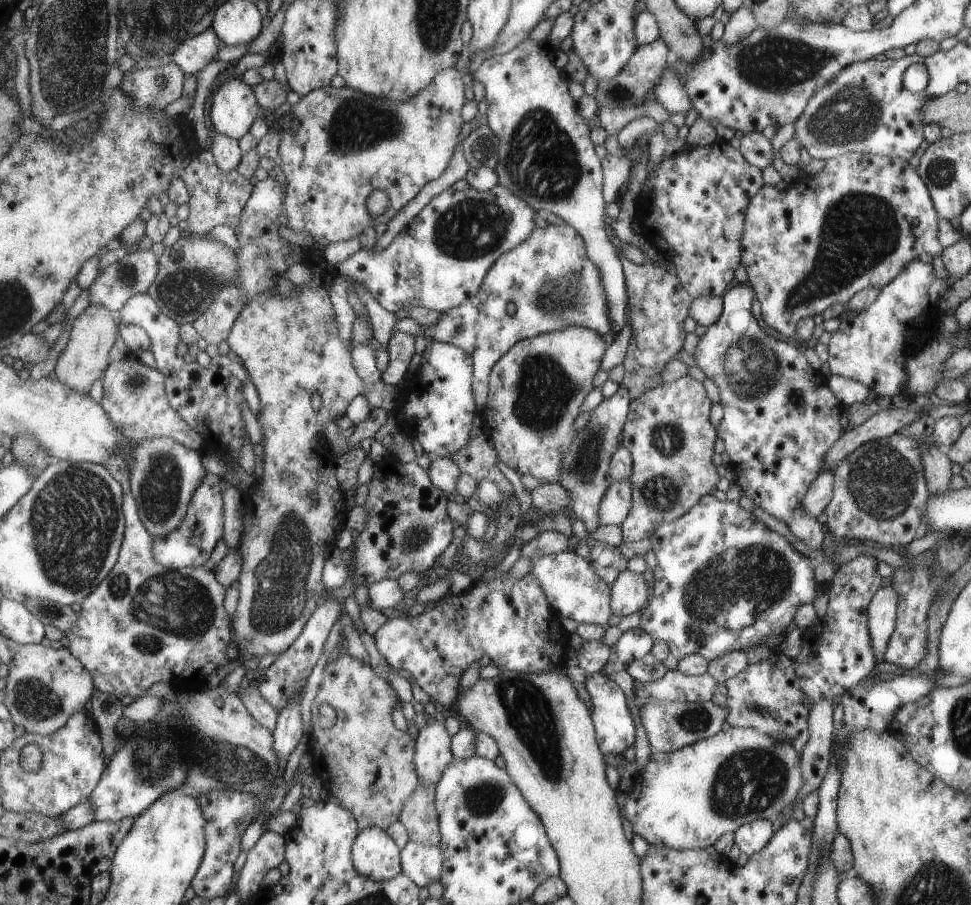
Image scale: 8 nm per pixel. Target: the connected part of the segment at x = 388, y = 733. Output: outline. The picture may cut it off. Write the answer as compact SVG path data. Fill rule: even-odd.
M340 649L337 658L324 666L320 686L310 706L311 731L307 742L310 769L321 780L327 796L333 796L341 807L350 810L359 831L370 826L385 830L397 821L402 806L419 783L413 763L413 740L407 731L399 731L391 723L391 708L395 702L401 704L388 682L377 677L367 662L357 660ZM323 703L336 712L335 723L330 728L320 727L317 720L317 709Z

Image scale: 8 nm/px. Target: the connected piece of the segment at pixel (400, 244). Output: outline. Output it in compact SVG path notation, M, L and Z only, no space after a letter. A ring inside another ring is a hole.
M499 184L486 191L476 191L469 186L465 190L456 191L449 187L426 202L382 251L375 252L361 247L335 268L340 276L348 276L350 280L362 283L373 299L391 314L409 306L411 309L423 307L443 314L477 293L491 265L503 253L530 236L536 226L533 223L535 213L533 206Z

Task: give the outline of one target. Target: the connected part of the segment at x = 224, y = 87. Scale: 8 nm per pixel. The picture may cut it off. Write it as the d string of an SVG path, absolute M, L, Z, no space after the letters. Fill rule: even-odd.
M227 77L208 94L211 126L217 133L237 140L250 130L259 110L254 91L240 78Z

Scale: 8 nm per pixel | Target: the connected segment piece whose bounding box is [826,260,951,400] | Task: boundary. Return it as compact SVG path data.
M920 260L910 261L893 281L882 286L870 305L860 311L845 310L841 313L839 327L830 333L827 345L826 365L830 368L830 374L859 381L878 395L892 400L897 399L906 386L907 358L915 352L916 348L927 342L927 338L931 338L936 333L935 328L942 316L939 315L939 298L943 298L943 294L947 294L947 289L951 287L945 281L948 277L949 274L944 279L939 278L939 274L935 274L935 266L929 263Z

